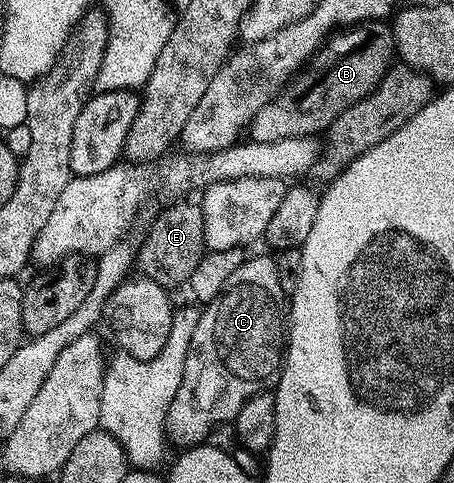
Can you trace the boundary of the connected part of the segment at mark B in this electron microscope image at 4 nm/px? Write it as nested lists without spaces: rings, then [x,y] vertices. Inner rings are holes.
[[[367,22],[335,31],[325,45],[306,61],[292,82],[274,99],[268,101],[256,114],[256,118],[252,118],[248,129],[249,139],[256,142],[276,142],[280,138],[318,136],[325,133],[330,123],[340,114],[344,114],[348,106],[360,102],[360,98],[367,96],[381,82],[386,71],[392,67],[395,56],[394,37],[389,23]]]

